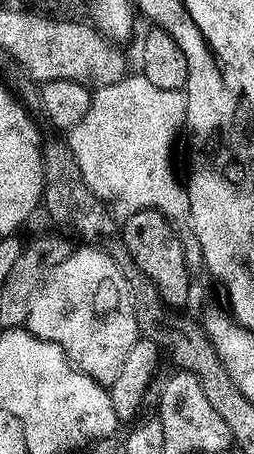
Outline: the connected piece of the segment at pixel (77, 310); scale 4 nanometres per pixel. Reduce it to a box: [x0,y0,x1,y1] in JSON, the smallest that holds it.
[26,248,140,387]

